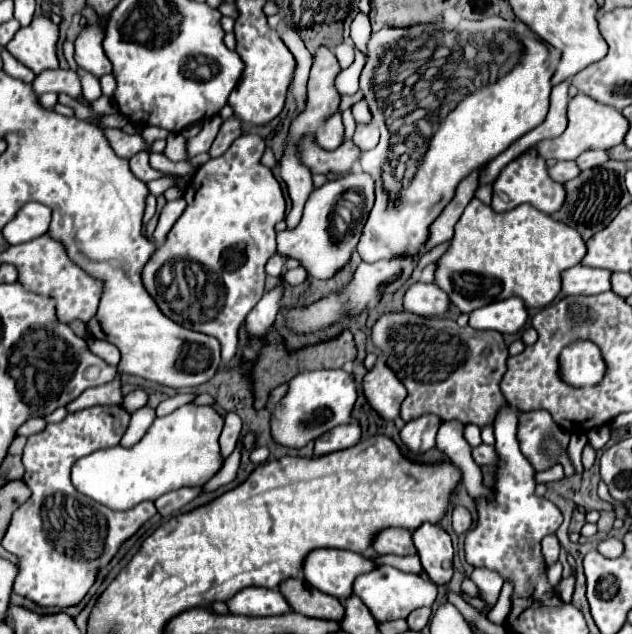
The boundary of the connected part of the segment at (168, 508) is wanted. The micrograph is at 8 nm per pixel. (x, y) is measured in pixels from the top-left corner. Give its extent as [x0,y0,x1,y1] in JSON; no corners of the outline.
[154,487,202,517]

